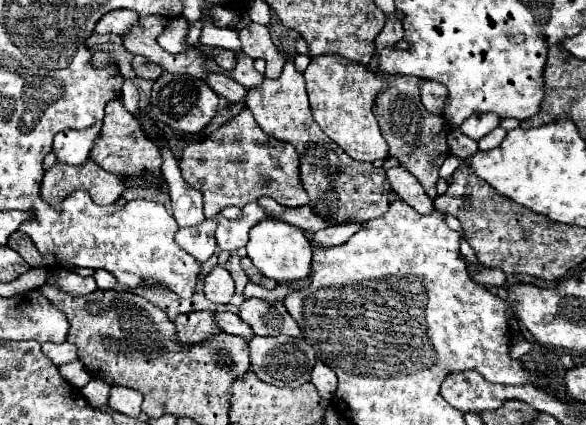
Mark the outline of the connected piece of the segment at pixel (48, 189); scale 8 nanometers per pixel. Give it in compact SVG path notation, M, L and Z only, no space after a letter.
M87 160L83 166L55 164L45 172L41 184L41 198L45 204L59 208L75 190L88 190L96 204L105 206L121 196L125 182L115 174L107 174L91 160Z

